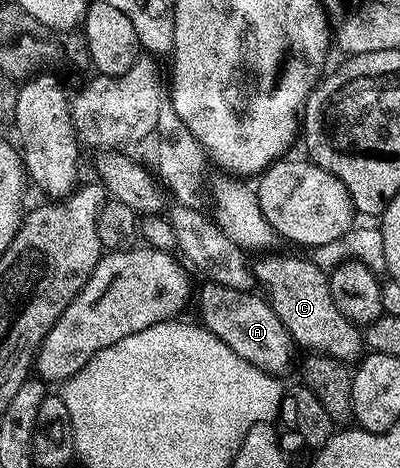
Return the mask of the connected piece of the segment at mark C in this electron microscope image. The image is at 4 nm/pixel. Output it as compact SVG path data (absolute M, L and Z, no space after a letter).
M269 253L262 255L267 257L253 262L254 280L259 286L266 285L264 296L272 311L280 315L280 323L288 327L294 342L301 348L303 345L306 351L323 353L337 361L353 362L363 352L364 333L336 307L324 270L313 260L289 257L286 253Z

